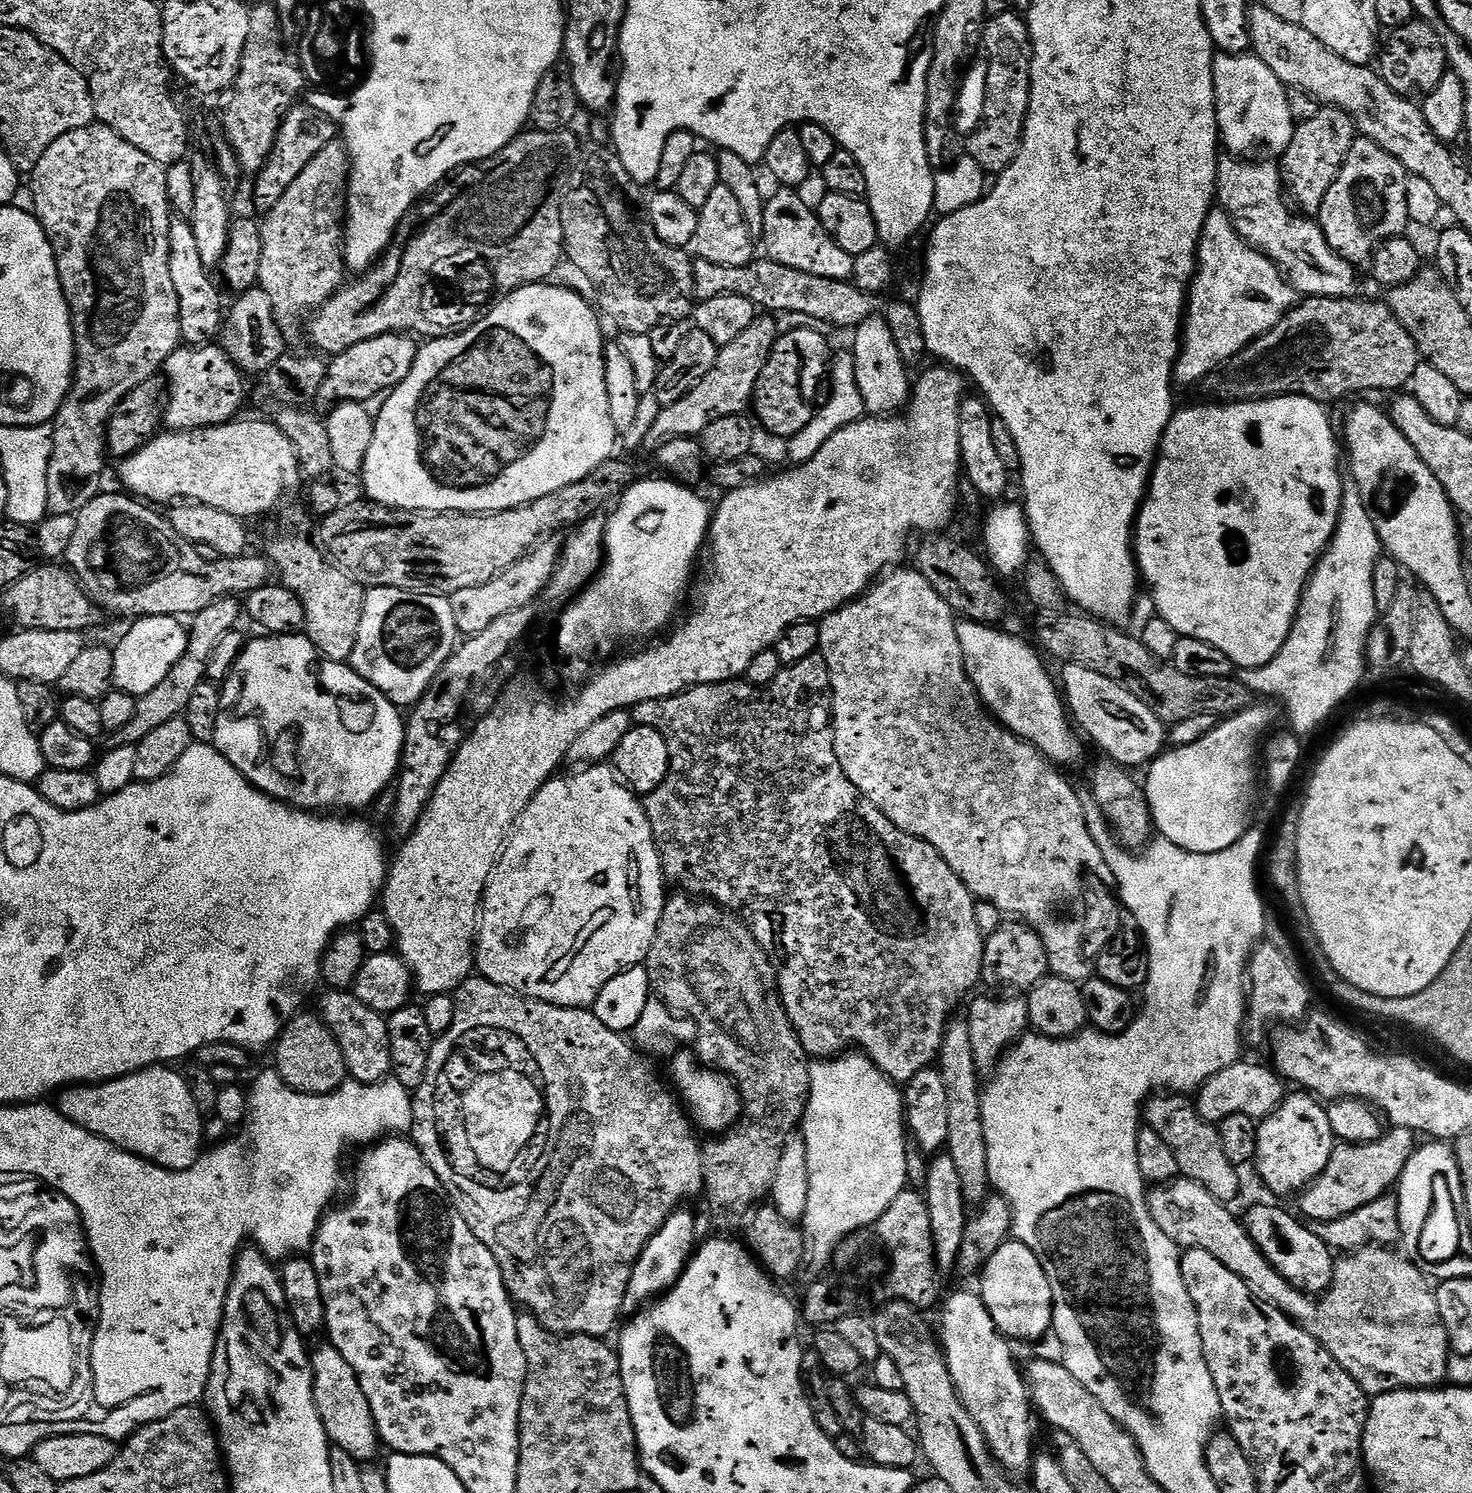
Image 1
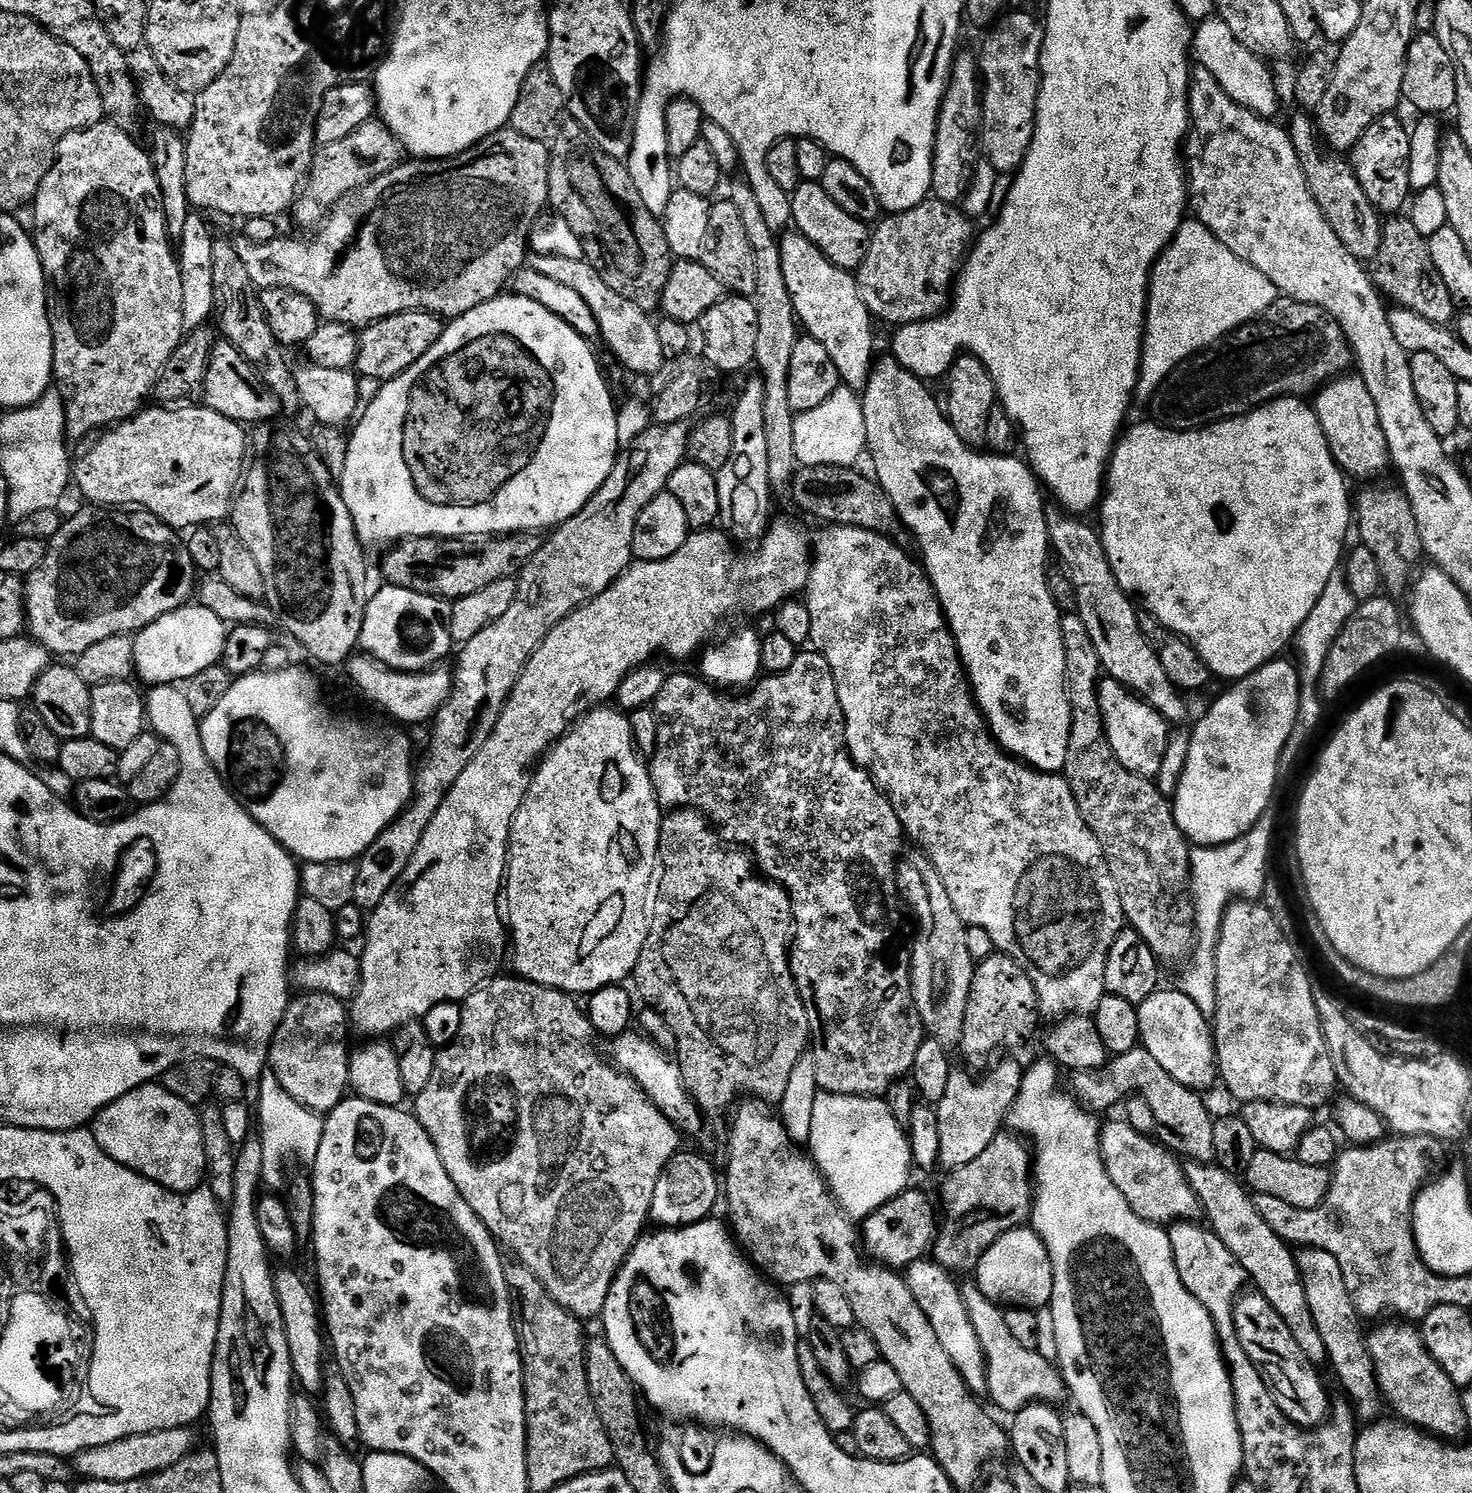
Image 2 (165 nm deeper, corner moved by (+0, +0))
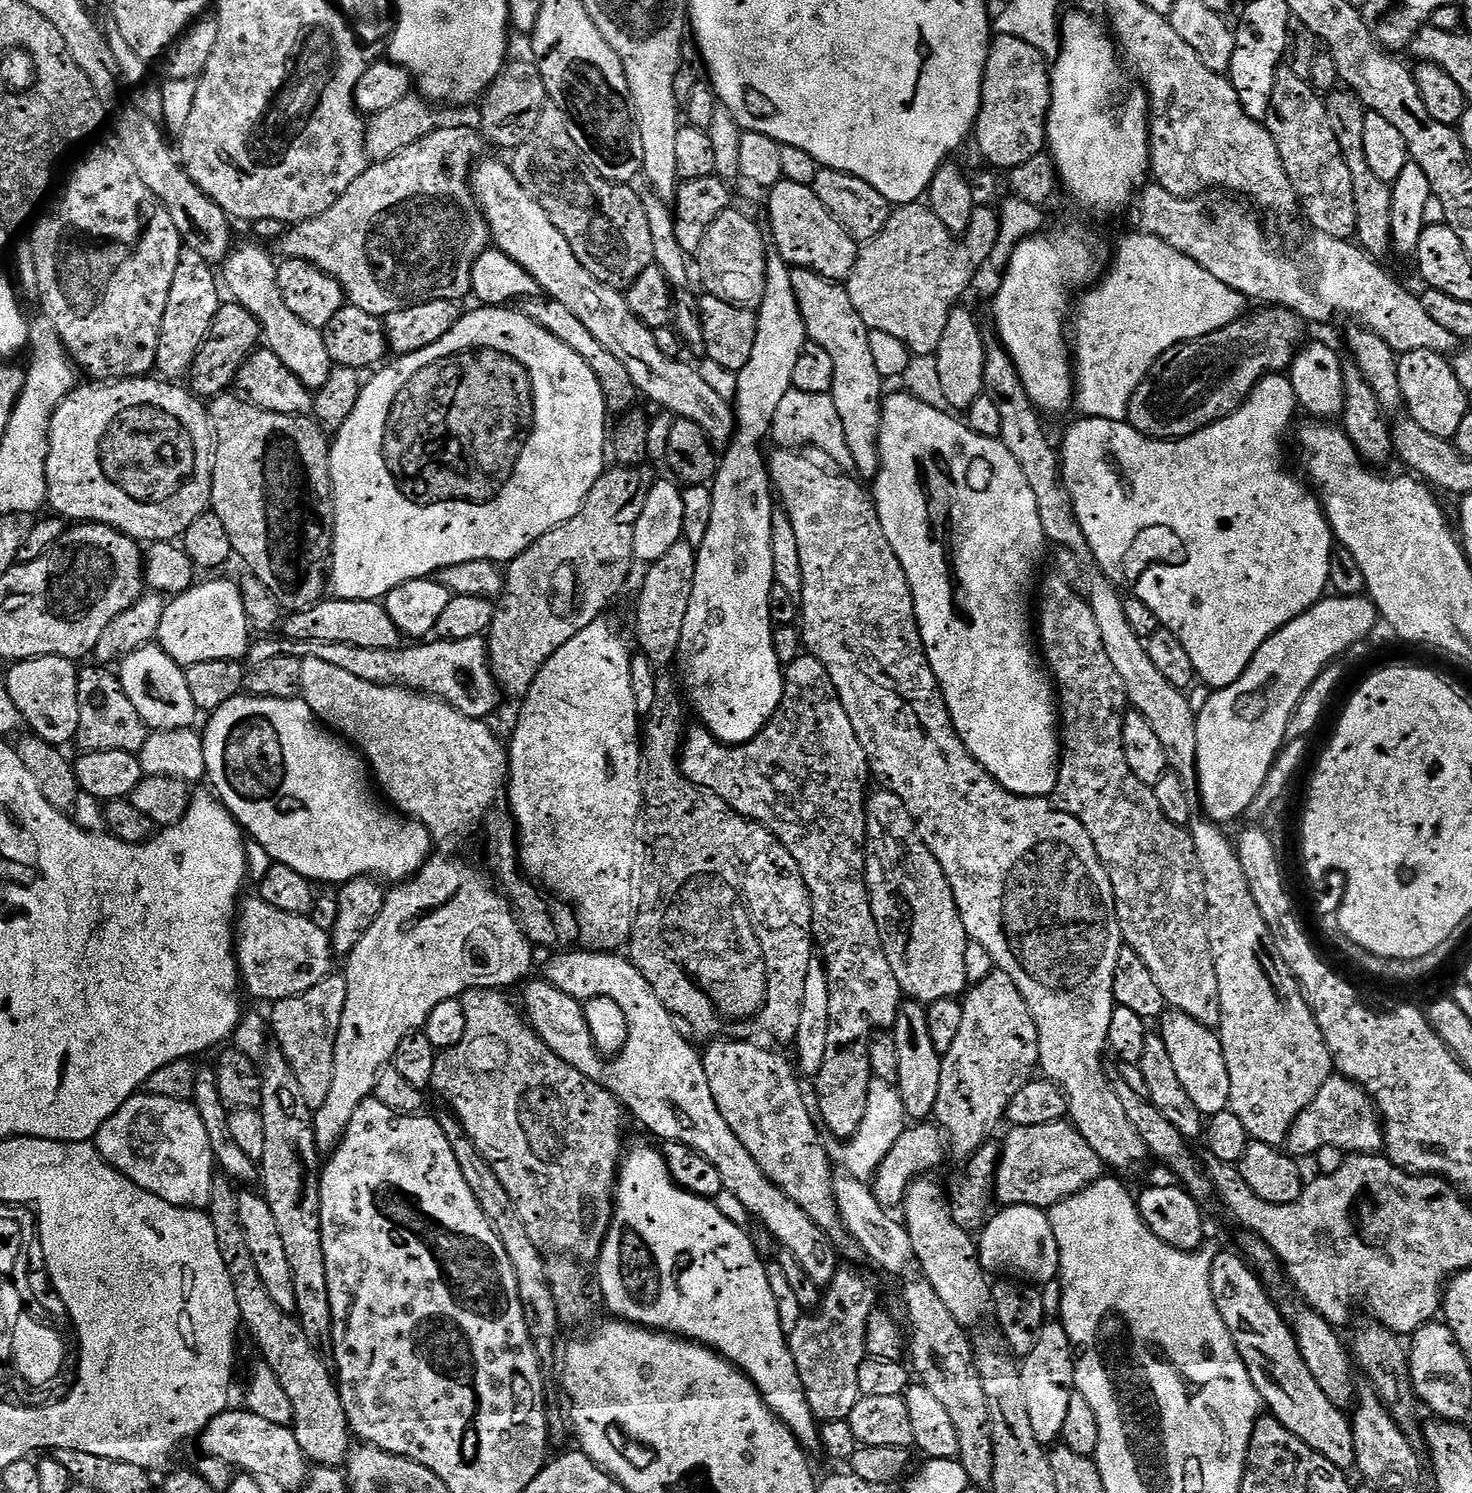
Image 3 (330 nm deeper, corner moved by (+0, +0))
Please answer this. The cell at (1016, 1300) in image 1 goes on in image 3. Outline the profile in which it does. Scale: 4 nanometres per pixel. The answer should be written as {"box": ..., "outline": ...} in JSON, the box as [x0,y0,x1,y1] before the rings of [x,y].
{"box":[978,1206,1060,1286],"outline":[[[1014,1206],[1013,1208],[1001,1207],[1000,1213],[993,1215],[984,1226],[984,1231],[979,1233],[978,1247],[980,1250],[980,1264],[985,1273],[1001,1272],[1000,1276],[1011,1278],[1016,1282],[1027,1282],[1033,1286],[1043,1286],[1057,1279],[1060,1275],[1060,1251],[1058,1242],[1054,1238],[1054,1230],[1048,1221],[1048,1212],[1034,1206]]]}

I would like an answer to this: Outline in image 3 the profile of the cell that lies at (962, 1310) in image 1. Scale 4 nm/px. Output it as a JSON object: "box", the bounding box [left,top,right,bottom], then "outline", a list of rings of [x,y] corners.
{"box":[833,1174,915,1274],"outline":[[[847,1174],[835,1175],[833,1186],[840,1217],[851,1236],[859,1242],[861,1253],[866,1258],[868,1256],[878,1267],[890,1274],[902,1274],[910,1266],[913,1267],[915,1263],[913,1242],[910,1240],[907,1227],[897,1217],[896,1219],[892,1218],[893,1215],[881,1206],[876,1196],[873,1195],[871,1187],[865,1181],[855,1179]]]}

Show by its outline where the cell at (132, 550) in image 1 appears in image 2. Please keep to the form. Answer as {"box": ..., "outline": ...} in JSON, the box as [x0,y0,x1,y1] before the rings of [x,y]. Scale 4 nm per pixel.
{"box":[24,506,198,658],"outline":[[[88,506],[85,509],[85,512],[80,512],[77,516],[70,517],[69,520],[67,517],[61,523],[58,534],[54,534],[52,539],[47,541],[48,553],[46,558],[42,558],[42,566],[38,566],[38,570],[31,572],[24,580],[24,615],[27,635],[48,649],[49,653],[56,658],[68,658],[64,656],[75,658],[81,656],[86,650],[90,650],[90,646],[94,646],[97,642],[103,642],[106,638],[140,632],[146,626],[150,626],[150,622],[162,618],[167,612],[185,607],[193,599],[198,588],[196,567],[192,565],[190,554],[182,550],[181,537],[176,537],[179,536],[177,529],[163,524],[157,516],[143,510],[109,510],[104,506]]]}

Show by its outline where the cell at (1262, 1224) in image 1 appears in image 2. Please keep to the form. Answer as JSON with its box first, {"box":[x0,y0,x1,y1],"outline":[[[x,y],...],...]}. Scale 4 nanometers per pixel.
{"box":[1295,1248,1386,1421],"outline":[[[1300,1248],[1295,1257],[1302,1286],[1306,1290],[1306,1303],[1310,1306],[1310,1314],[1314,1314],[1314,1326],[1318,1326],[1318,1334],[1322,1334],[1322,1343],[1326,1346],[1328,1355],[1327,1363],[1332,1364],[1332,1372],[1336,1375],[1341,1390],[1345,1392],[1341,1393],[1352,1405],[1357,1421],[1379,1421],[1380,1407],[1383,1409],[1386,1401],[1380,1395],[1376,1367],[1368,1352],[1365,1321],[1356,1312],[1350,1290],[1346,1290],[1346,1274],[1342,1274],[1338,1258],[1317,1248]]]}

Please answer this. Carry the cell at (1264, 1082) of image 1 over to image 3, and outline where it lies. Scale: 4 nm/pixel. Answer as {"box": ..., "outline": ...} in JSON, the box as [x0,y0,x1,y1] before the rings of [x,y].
{"box":[1286,1074,1384,1157],"outline":[[[1333,1074],[1318,1090],[1314,1102],[1296,1116],[1286,1148],[1293,1157],[1315,1157],[1322,1146],[1338,1146],[1345,1154],[1376,1154],[1384,1147],[1384,1125],[1371,1096],[1352,1080]]]}

